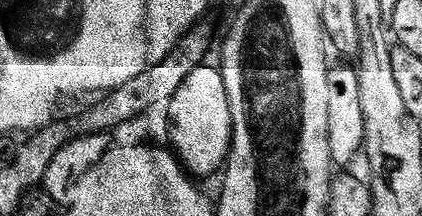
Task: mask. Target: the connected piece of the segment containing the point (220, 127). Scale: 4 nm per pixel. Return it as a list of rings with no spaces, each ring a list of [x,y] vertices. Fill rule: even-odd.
[[[217,66],[192,69],[172,93],[168,114],[173,150],[191,176],[210,175],[225,164],[230,151],[230,109],[224,93],[222,72]],[[218,167],[218,168],[217,168]]]

